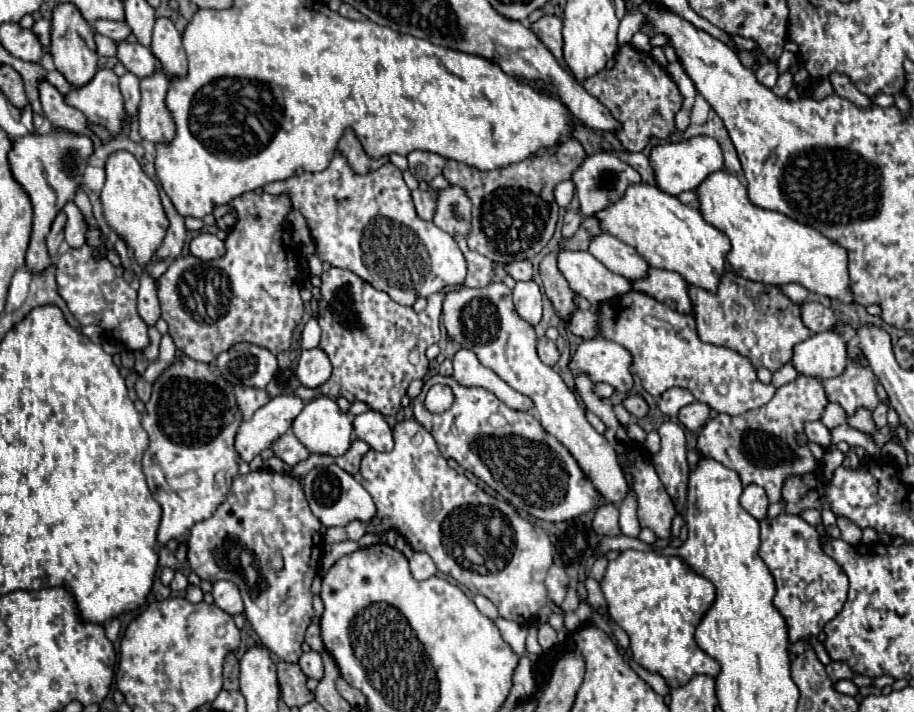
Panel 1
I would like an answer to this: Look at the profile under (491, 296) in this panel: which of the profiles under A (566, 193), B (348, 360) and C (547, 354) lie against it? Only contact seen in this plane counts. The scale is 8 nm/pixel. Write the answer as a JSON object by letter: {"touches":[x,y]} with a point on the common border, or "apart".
{"A":"apart","B":{"touches":[458,289]},"C":{"touches":[540,358]}}

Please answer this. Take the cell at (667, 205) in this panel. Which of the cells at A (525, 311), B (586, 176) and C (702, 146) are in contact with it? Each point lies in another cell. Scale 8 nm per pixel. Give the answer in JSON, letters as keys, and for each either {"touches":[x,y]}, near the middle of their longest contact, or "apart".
{"A":"apart","B":{"touches":[618,199]},"C":{"touches":[664,191]}}

